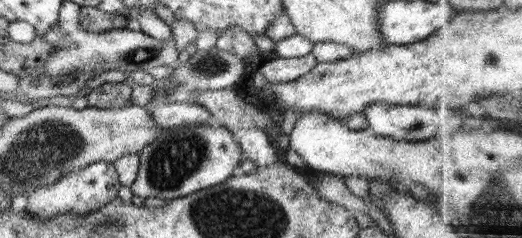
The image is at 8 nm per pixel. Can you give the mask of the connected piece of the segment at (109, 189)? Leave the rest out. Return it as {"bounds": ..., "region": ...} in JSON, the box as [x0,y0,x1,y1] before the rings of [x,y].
{"bounds":[24,161,121,219],"region":[[[96,161],[84,169],[75,170],[70,175],[61,177],[53,184],[37,188],[33,194],[27,197],[28,205],[24,210],[33,214],[35,218],[42,219],[50,219],[66,212],[83,216],[116,199],[120,187],[121,183],[113,164],[108,161]]]}

